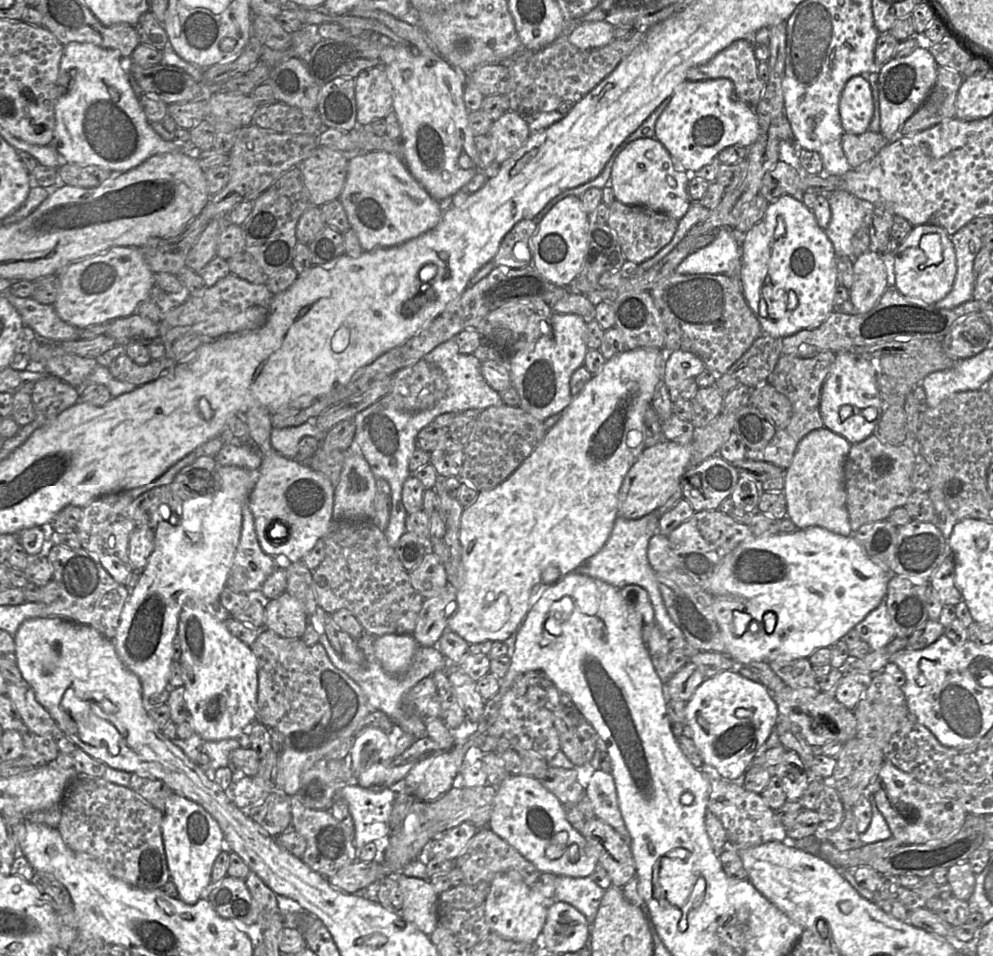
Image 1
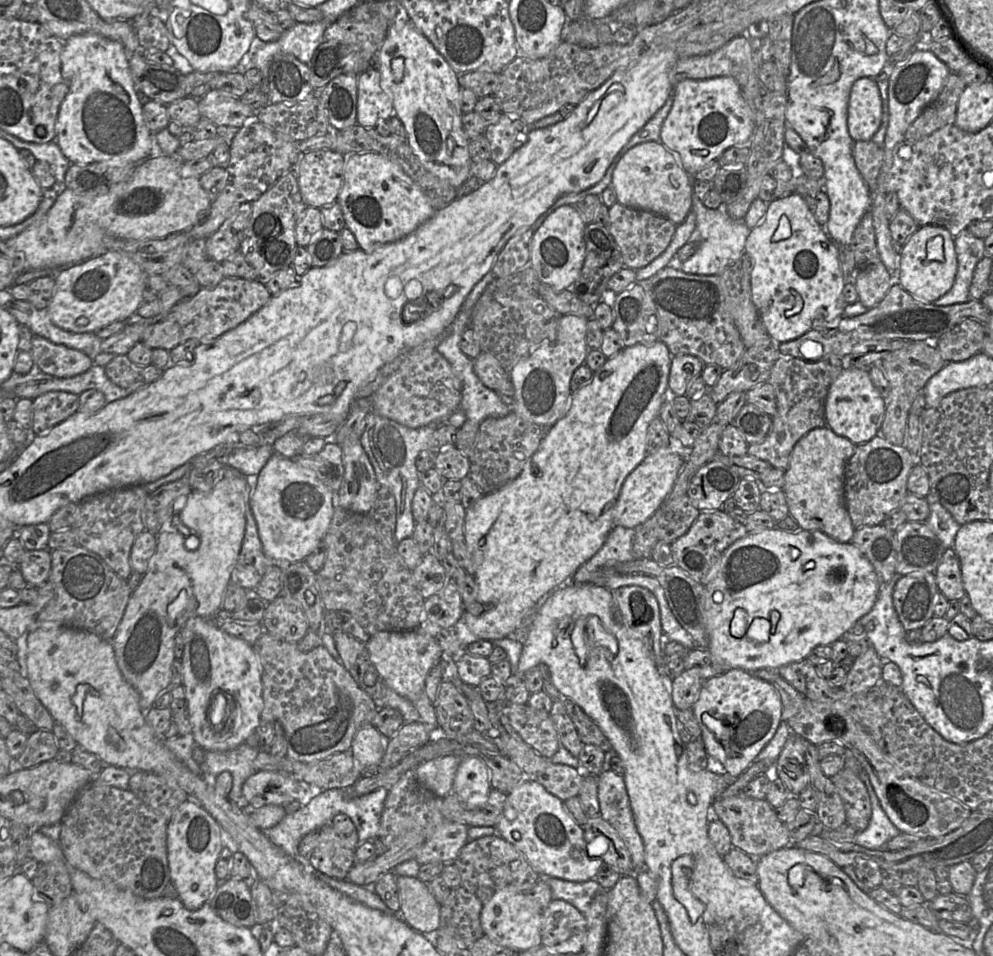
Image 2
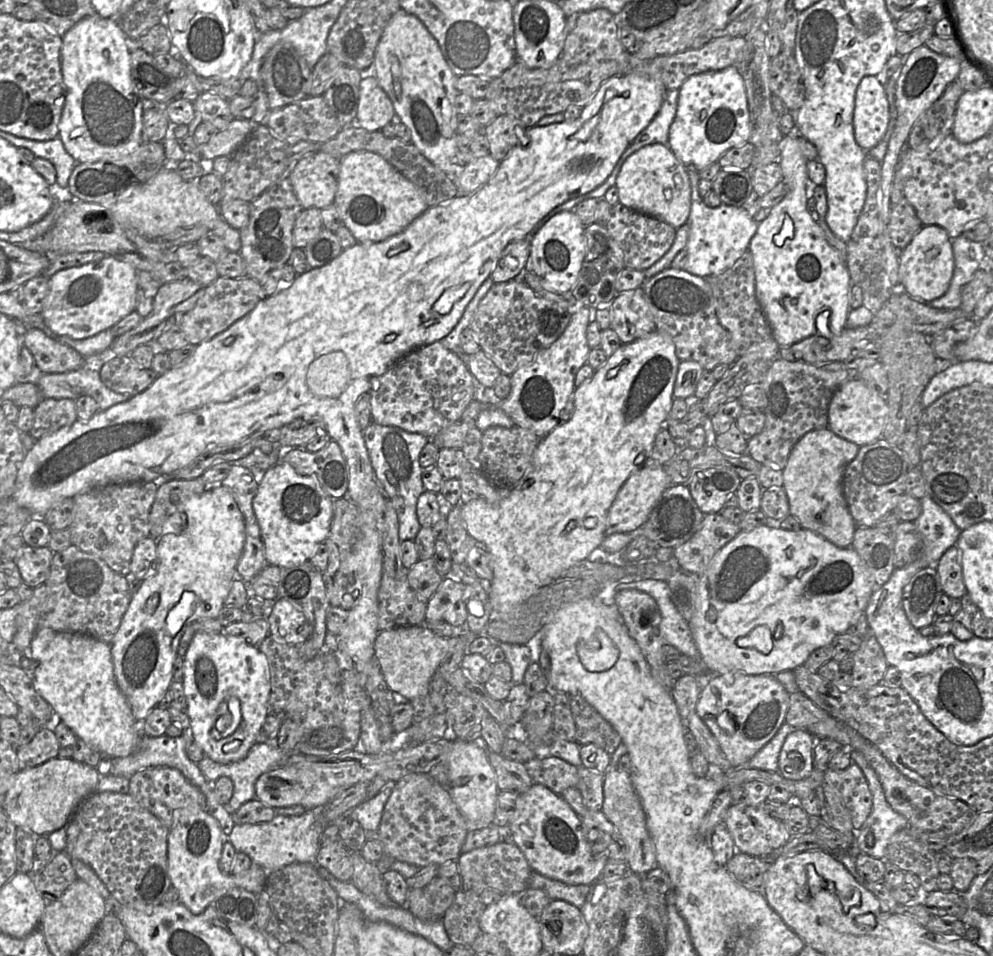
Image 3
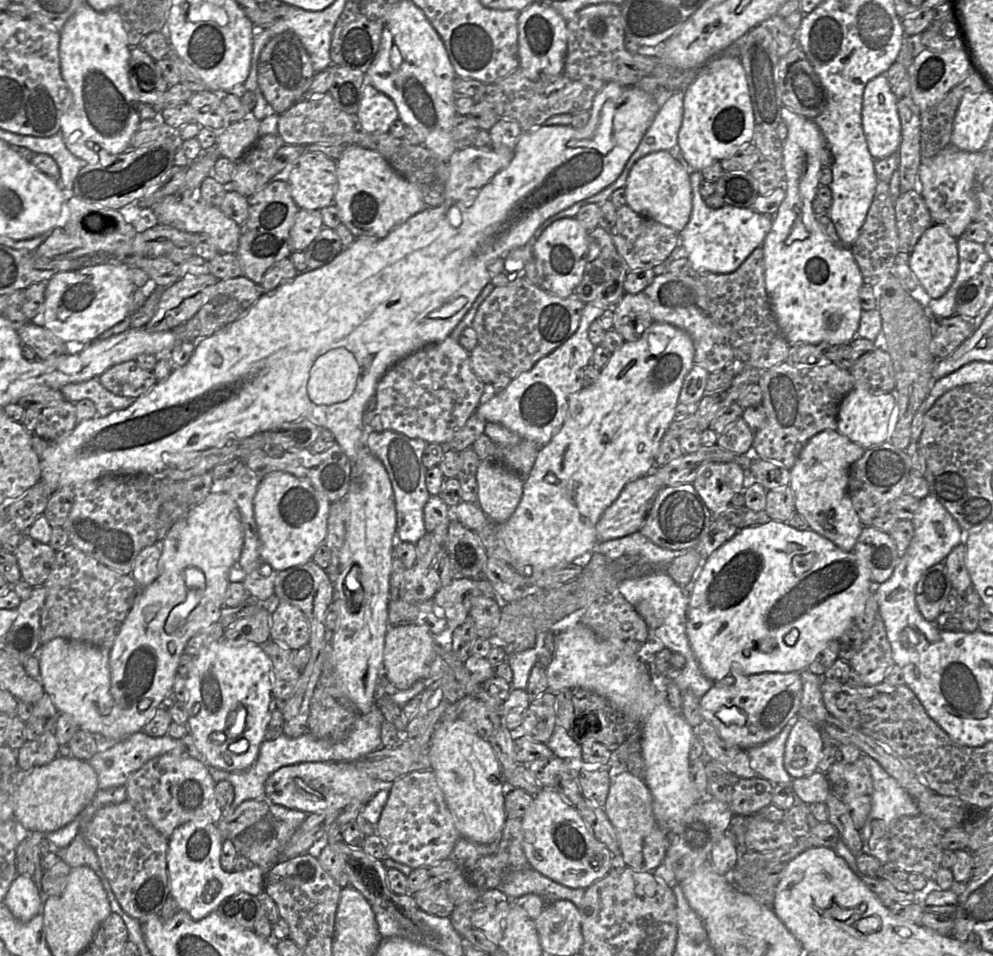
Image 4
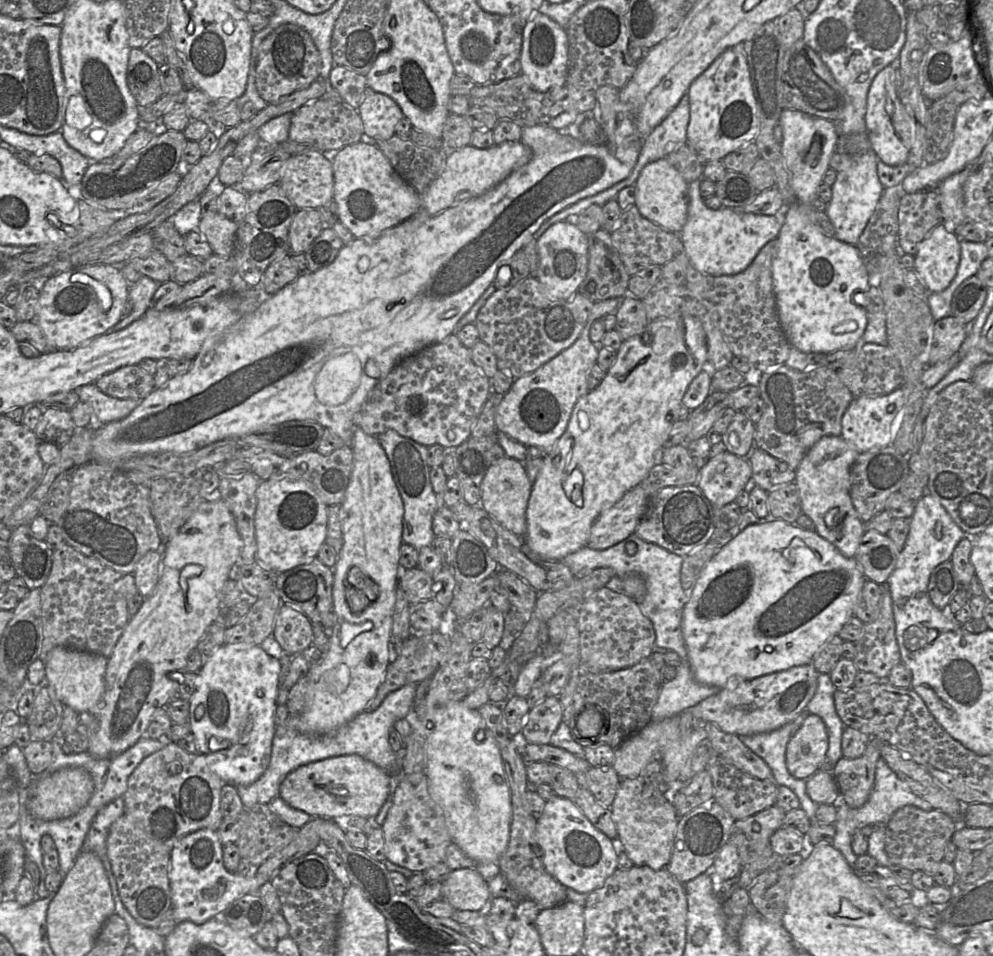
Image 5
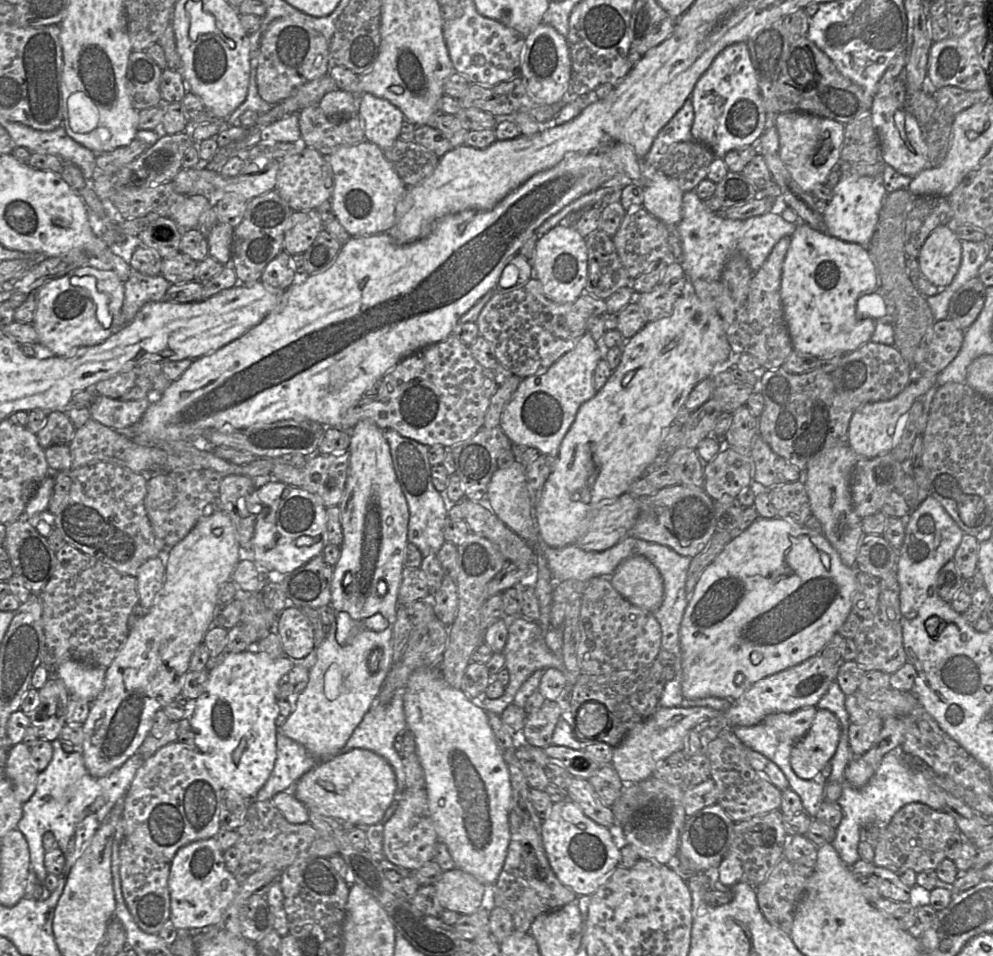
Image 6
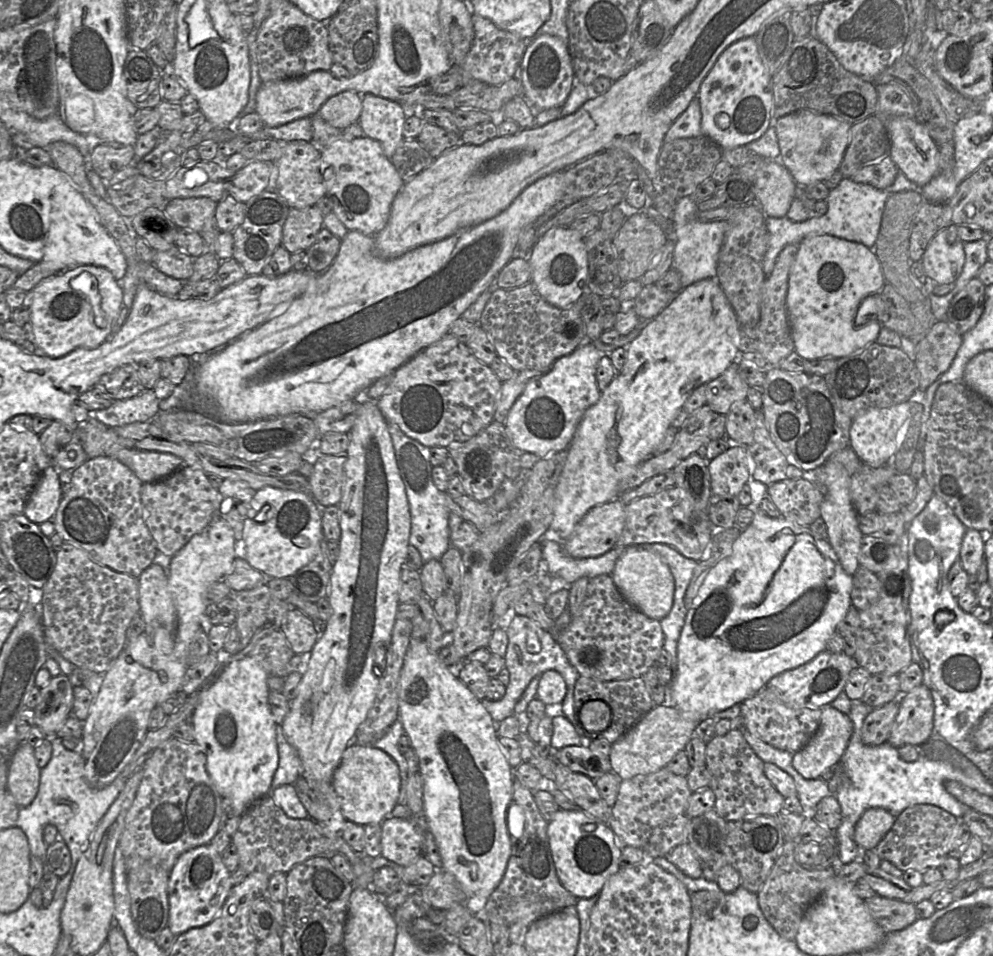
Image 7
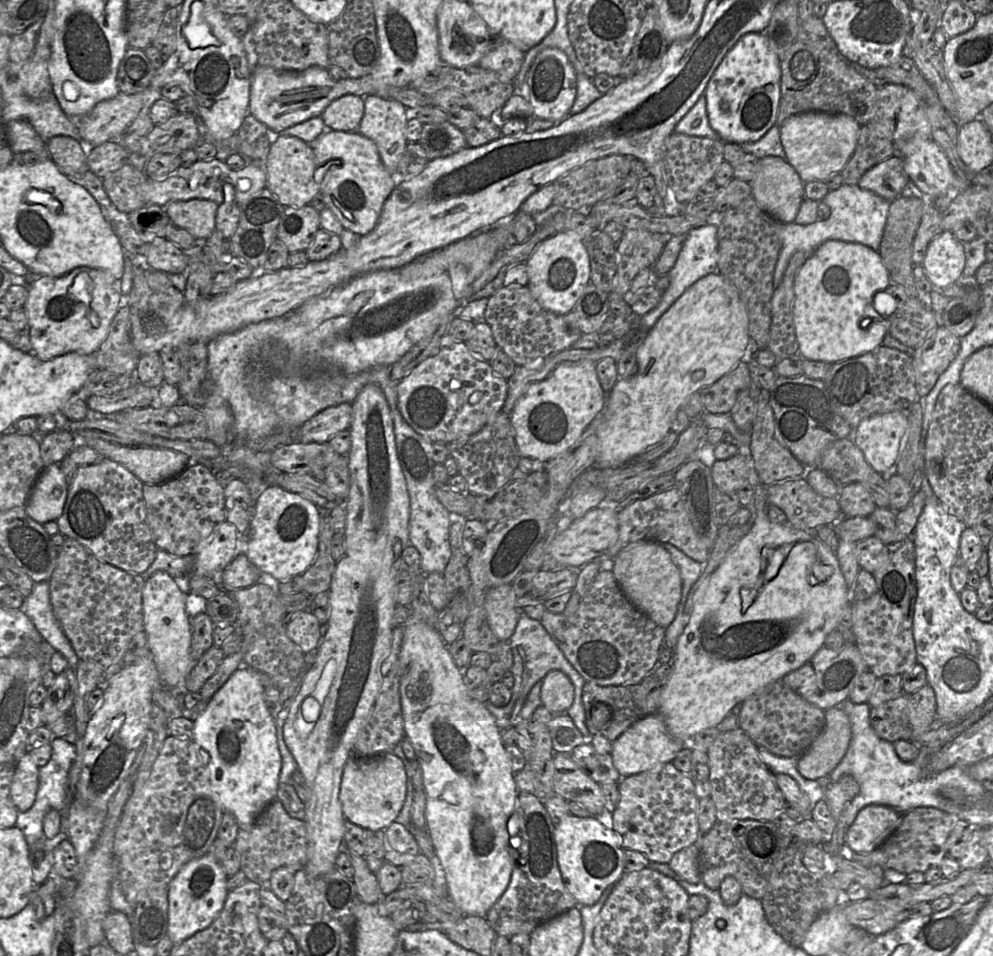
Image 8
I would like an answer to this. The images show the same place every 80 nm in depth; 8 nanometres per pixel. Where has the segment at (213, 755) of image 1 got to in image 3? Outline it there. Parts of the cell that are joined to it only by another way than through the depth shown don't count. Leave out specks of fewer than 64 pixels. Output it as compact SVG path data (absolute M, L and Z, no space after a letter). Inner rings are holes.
M269 738L266 742L255 743L246 757L240 761L221 764L204 756L198 767L209 781L215 782L222 776L229 777L233 781L233 795L229 804L223 805L233 814L244 803L256 798L255 783L258 777L284 766L291 753L282 751L277 745L276 738Z

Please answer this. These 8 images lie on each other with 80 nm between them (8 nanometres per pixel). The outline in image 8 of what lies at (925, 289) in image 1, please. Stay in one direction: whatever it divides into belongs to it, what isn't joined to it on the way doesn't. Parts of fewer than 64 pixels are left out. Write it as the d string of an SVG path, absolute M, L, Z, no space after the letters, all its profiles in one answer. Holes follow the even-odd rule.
M944 230L930 242L922 263L932 285L942 289L959 280L965 264L964 245L952 230Z

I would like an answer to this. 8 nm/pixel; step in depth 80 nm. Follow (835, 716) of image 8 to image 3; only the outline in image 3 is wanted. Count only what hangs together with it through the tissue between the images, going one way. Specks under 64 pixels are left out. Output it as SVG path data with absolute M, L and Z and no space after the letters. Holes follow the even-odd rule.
M794 729L783 743L778 772L790 780L810 777L814 769L814 746L817 739L807 730Z

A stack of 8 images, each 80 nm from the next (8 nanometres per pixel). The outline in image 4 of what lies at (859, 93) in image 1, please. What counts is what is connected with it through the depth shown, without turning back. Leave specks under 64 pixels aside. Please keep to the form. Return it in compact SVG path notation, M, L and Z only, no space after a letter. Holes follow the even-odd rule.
M885 74L870 80L863 93L862 127L874 159L899 151L902 134L896 98Z

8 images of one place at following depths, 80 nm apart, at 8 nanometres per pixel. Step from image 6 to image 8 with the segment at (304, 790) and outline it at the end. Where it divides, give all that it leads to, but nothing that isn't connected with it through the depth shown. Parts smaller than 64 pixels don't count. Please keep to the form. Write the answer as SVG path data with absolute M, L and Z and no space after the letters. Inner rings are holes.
M383 753L370 758L359 758L354 754L343 768L339 799L346 820L368 830L385 830L396 821L406 798L407 775L403 762L392 754Z

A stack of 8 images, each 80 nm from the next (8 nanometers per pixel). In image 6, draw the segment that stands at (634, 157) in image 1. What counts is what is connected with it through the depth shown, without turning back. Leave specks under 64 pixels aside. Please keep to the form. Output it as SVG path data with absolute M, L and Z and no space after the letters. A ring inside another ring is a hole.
M645 168L642 207L666 224L678 225L685 192L677 182L658 168Z

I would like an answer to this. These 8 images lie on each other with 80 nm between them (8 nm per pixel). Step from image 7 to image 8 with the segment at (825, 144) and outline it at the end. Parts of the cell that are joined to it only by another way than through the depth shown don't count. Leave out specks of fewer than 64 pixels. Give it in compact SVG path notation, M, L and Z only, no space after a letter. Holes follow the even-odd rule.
M807 111L788 117L780 126L780 139L786 160L801 180L825 181L830 175L841 173L855 151L861 125L845 114Z

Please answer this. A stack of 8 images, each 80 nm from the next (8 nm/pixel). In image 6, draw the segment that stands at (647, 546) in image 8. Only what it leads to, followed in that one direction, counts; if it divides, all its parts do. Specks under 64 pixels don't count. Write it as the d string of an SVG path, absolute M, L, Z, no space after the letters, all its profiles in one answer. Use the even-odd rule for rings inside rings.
M644 556L622 561L610 576L614 589L632 605L653 612L663 600L663 580L658 569Z

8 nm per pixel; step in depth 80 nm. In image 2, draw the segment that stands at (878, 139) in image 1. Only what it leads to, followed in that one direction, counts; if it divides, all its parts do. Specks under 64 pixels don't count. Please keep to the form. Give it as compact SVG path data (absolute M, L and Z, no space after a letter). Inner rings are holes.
M872 140L855 141L853 157L857 169L873 194L884 161L884 147Z

